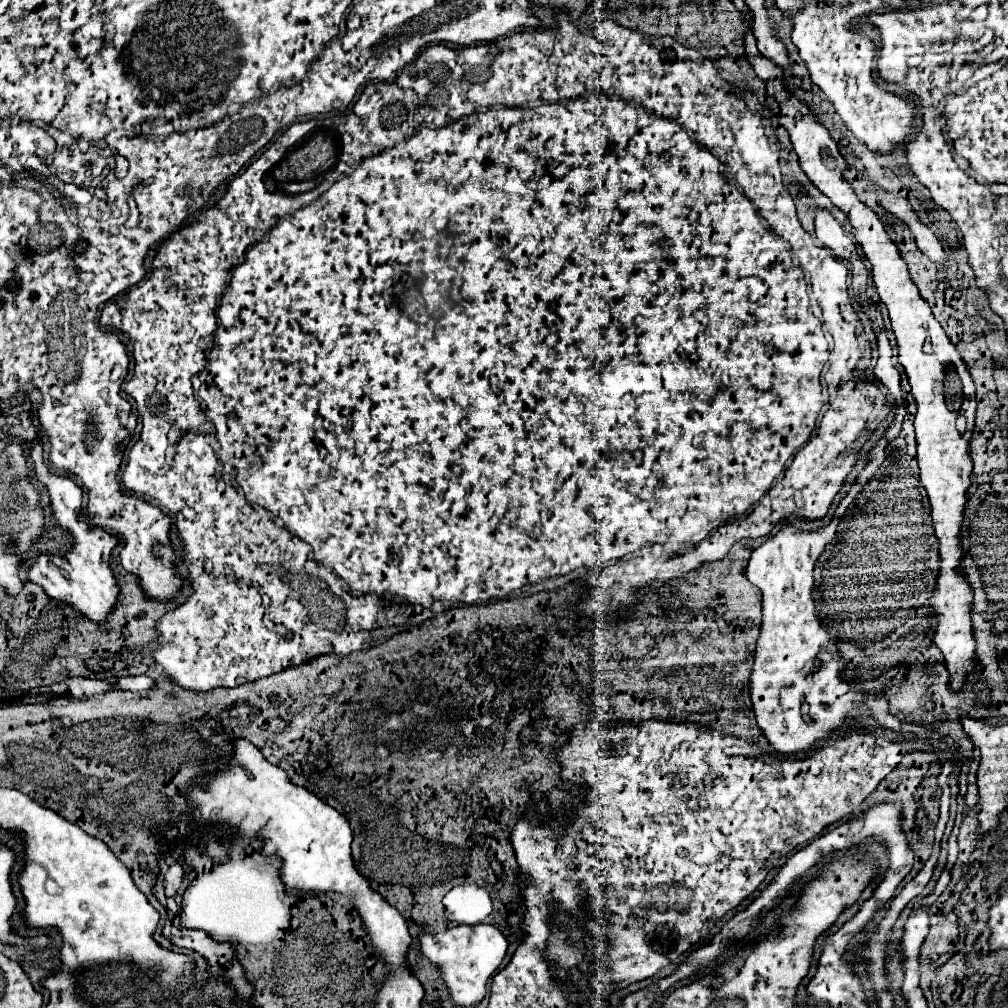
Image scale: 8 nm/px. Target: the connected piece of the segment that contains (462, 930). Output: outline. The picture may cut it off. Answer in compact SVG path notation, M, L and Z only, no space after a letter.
M475 924L475 926L455 926L441 934L427 934L421 938L423 954L439 964L443 980L451 992L451 998L457 1006L475 1006L487 994L489 980L493 978L495 970L505 958L507 940L505 936L489 926L489 924Z

